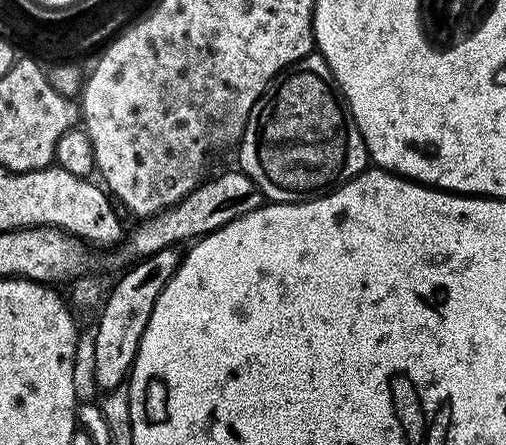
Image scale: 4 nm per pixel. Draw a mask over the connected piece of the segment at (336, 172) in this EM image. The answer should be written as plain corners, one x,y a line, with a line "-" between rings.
309,55
287,65
260,96
258,103
254,103
244,136
240,139
239,153
239,168
258,183
265,198
272,203
295,203
309,200
313,195
323,195
345,185
370,165
366,143
352,117
348,100
334,79
334,71
330,71
326,59
319,55

